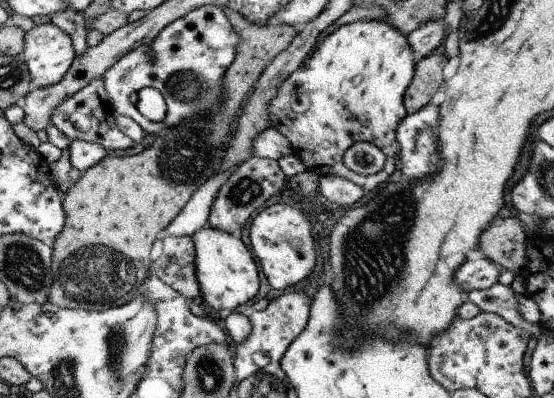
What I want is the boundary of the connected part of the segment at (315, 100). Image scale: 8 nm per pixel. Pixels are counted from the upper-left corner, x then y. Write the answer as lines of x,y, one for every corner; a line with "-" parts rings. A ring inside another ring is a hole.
387,20
348,22
347,25
337,27
330,35
325,35
314,50
313,55
278,88
268,104
270,128
279,131
288,140
294,155
305,164
309,172
320,177
337,175
349,179
365,191
371,191
379,183
387,181
395,171
395,155
399,152
395,131
408,115
403,99
414,79
418,59
403,33
-
357,142
371,143
385,155
385,167
376,175
358,175
343,163
346,151

